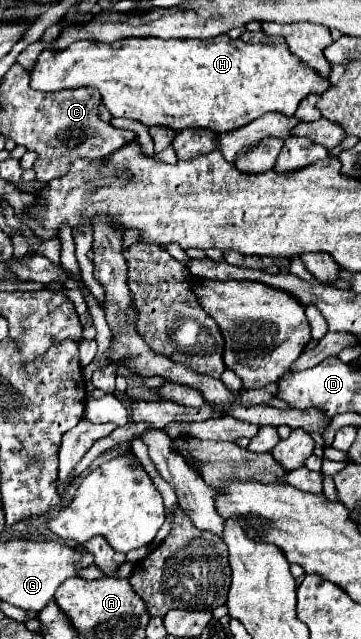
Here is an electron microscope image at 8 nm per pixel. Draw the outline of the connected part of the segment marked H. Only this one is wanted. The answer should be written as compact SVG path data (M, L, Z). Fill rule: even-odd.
M221 35L215 39L207 39L207 41L195 41L195 39L159 39L159 37L127 37L127 39L119 39L115 43L101 43L101 41L75 41L71 43L67 49L55 51L55 49L45 49L41 51L39 59L33 65L31 71L31 87L39 89L39 91L63 91L63 89L77 89L77 87L93 87L101 93L101 101L107 107L107 111L113 117L127 117L127 119L135 119L141 121L145 125L165 125L171 127L175 131L183 131L183 129L191 129L191 127L199 127L199 129L209 129L213 133L227 133L233 129L239 129L255 119L259 119L261 115L269 113L269 111L279 111L283 115L293 115L299 101L303 97L307 97L309 93L319 93L319 73L315 73L315 69L307 69L307 65L303 65L303 61L299 61L293 53L289 53L287 45L247 45L241 39L231 39L229 35Z

